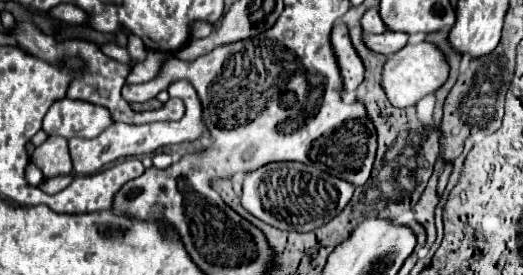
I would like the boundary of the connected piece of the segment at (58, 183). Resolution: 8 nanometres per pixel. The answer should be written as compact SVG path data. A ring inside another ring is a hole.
M73 173L68 175L46 178L40 184L40 188L47 194L54 195L65 189L73 180Z

